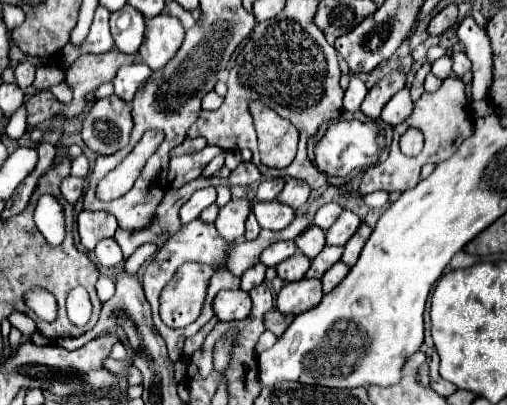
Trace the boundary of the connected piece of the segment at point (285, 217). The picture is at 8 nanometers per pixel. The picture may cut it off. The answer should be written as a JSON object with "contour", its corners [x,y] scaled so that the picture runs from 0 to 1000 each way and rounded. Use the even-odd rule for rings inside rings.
{"contour":[[[550,494],[503,499],[499,504],[499,528],[503,528],[511,558],[527,563],[527,568],[558,568],[562,558],[570,558],[570,548],[582,533],[578,514],[554,504]]]}

